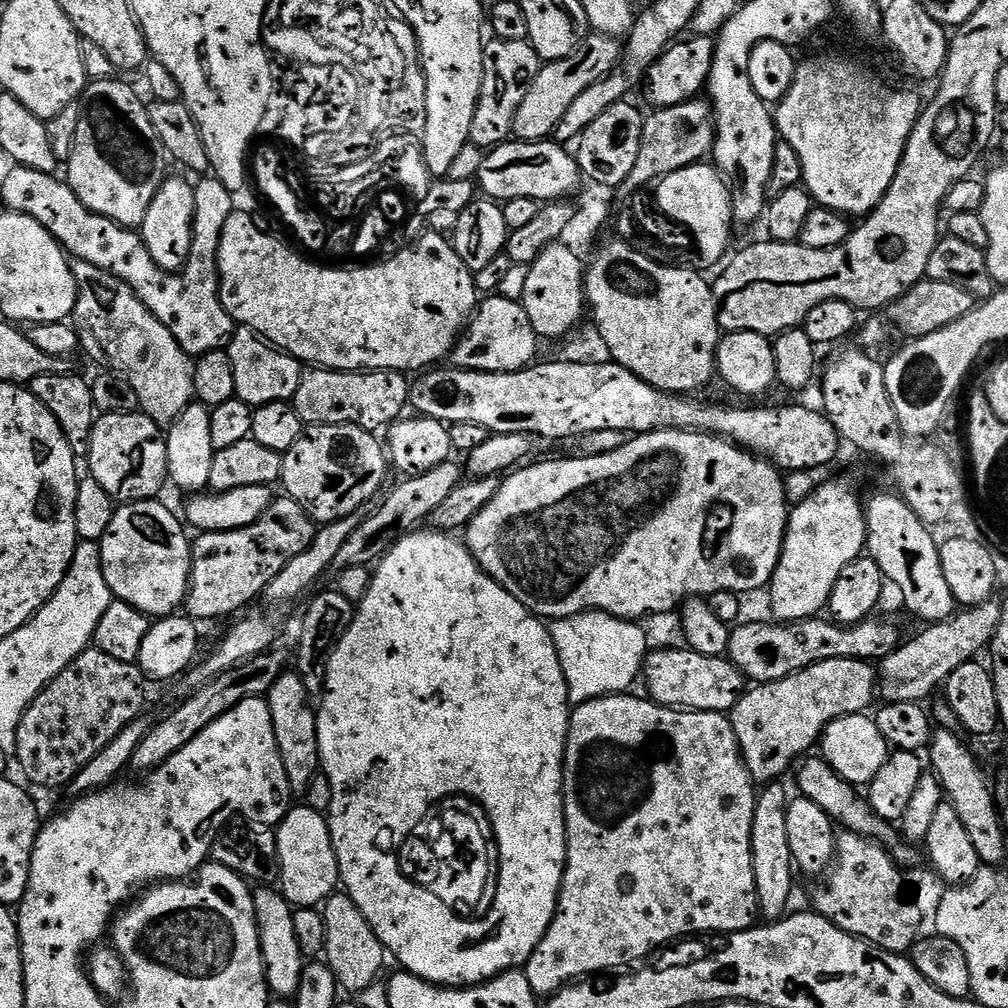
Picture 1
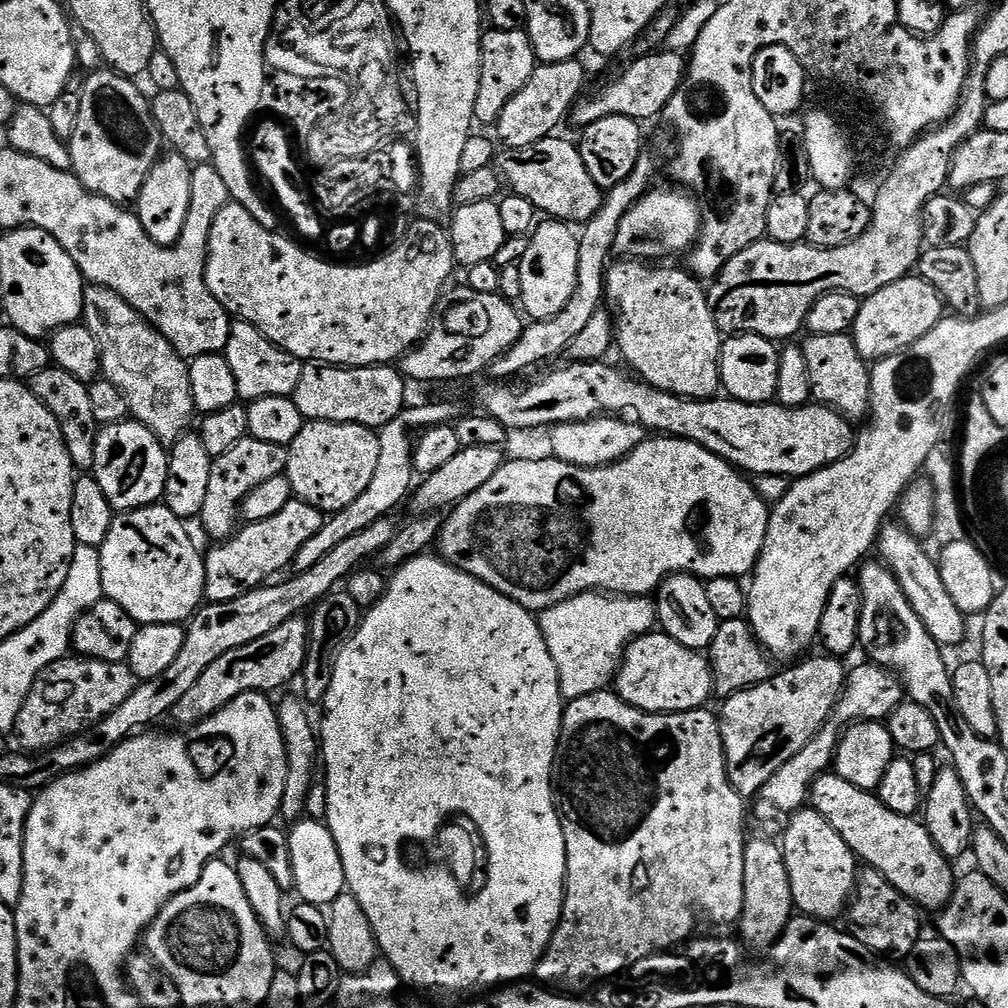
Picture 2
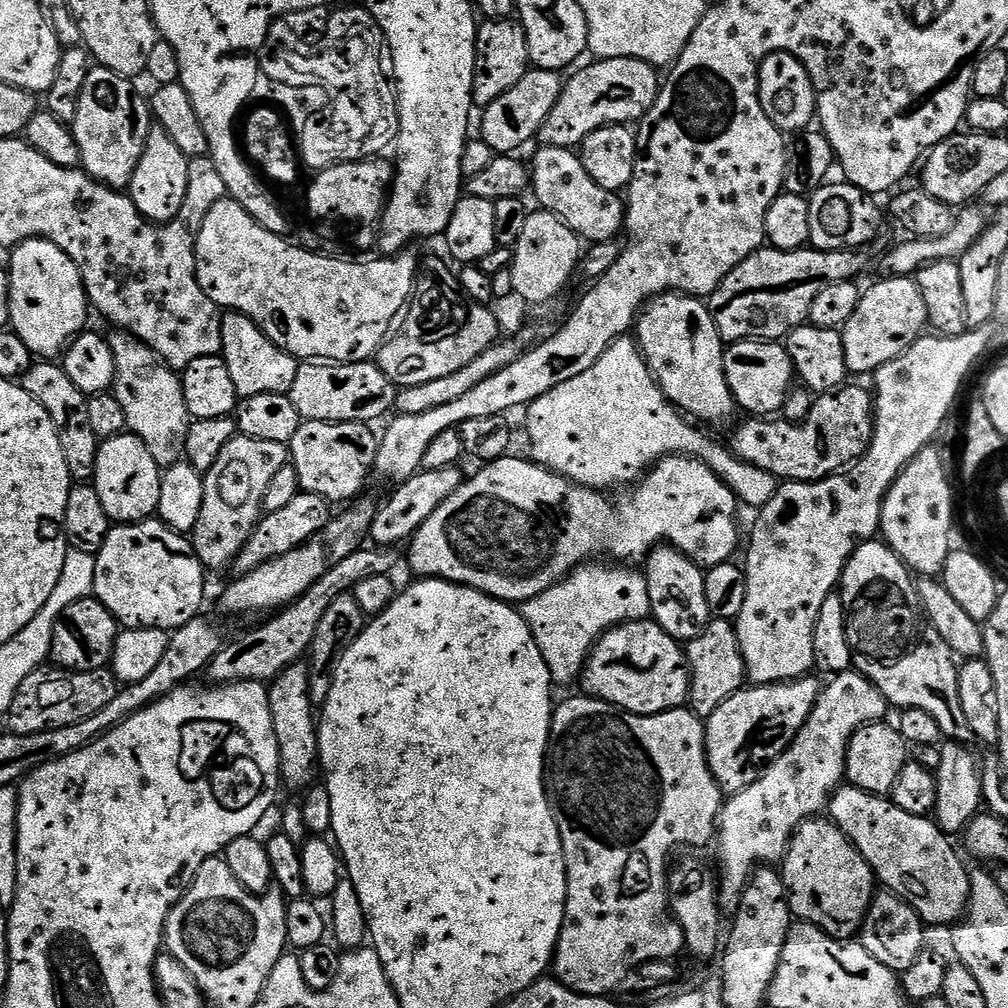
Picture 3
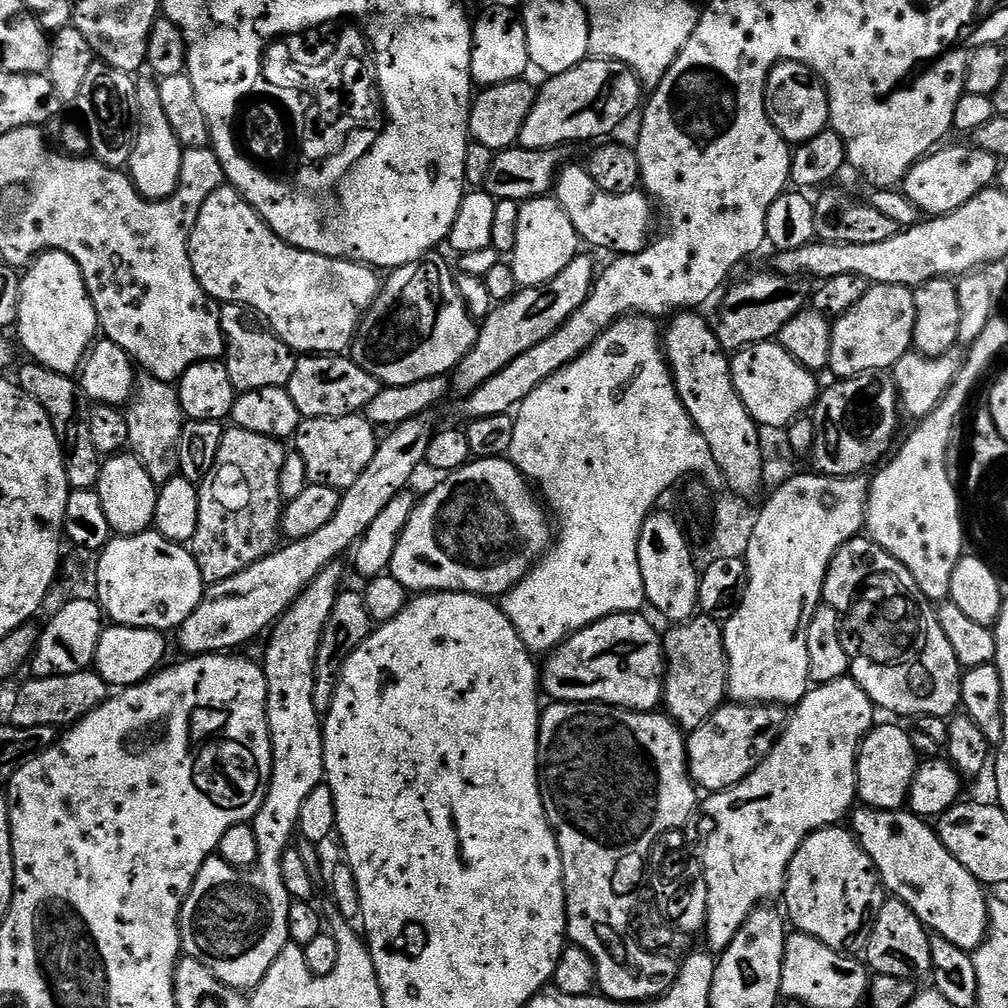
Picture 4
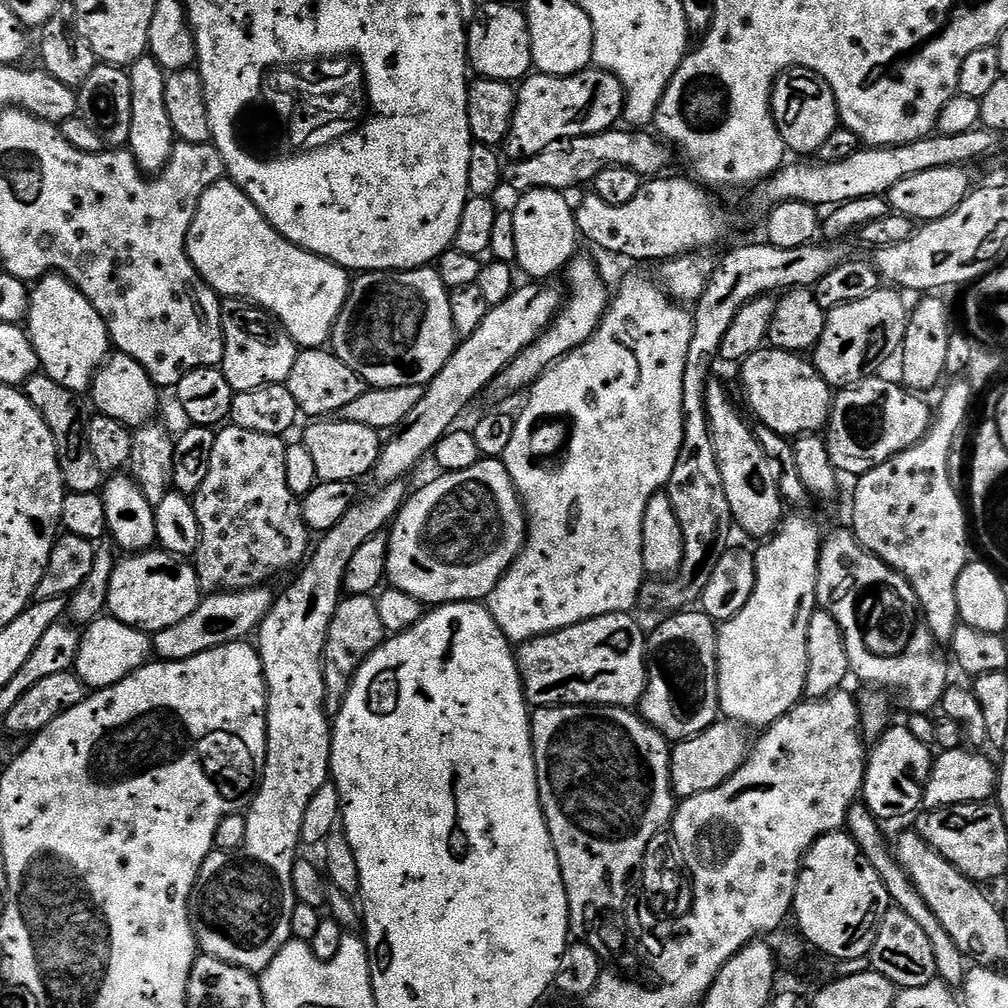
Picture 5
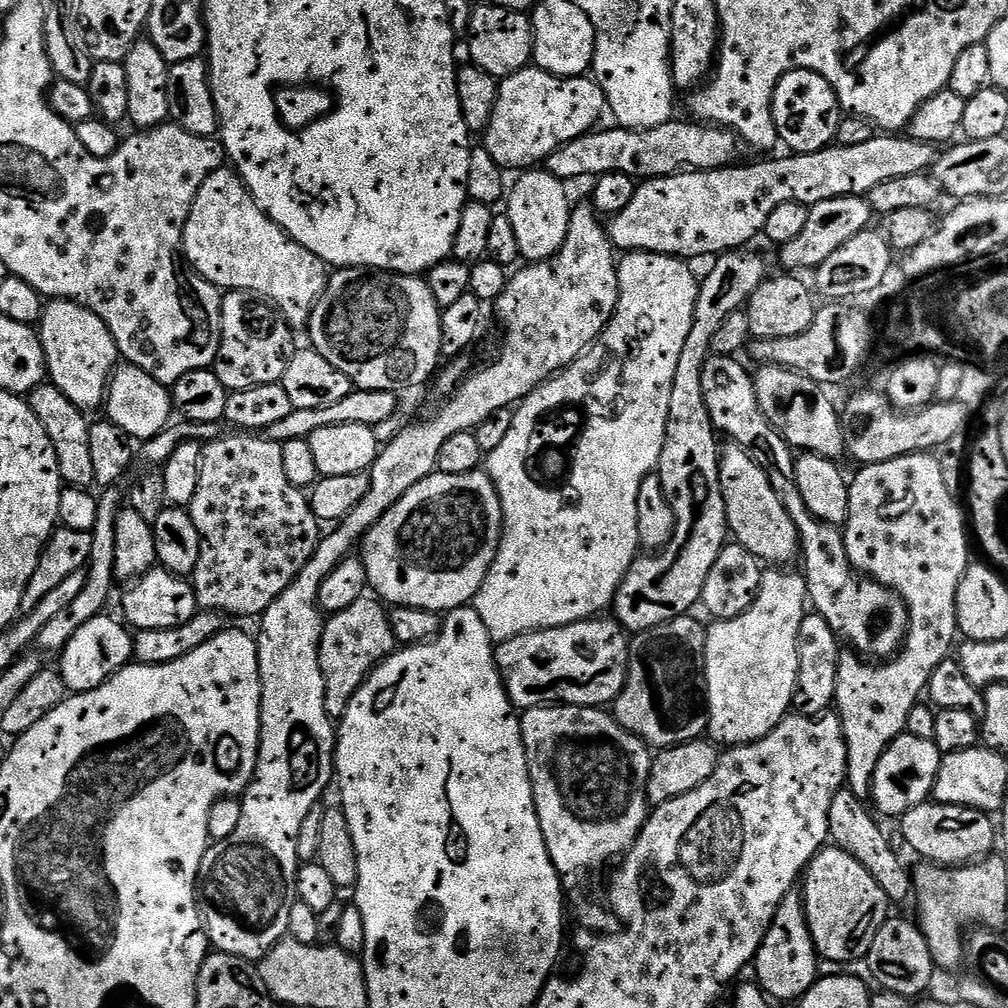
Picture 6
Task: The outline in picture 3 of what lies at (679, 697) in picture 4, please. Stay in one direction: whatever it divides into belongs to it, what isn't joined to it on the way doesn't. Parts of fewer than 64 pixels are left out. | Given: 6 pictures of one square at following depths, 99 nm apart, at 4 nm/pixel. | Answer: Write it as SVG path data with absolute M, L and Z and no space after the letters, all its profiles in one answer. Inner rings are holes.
M709 619L706 630L698 638L687 641L686 659L692 673L692 688L688 692L690 707L697 716L706 718L746 684L744 659L738 646L736 625L731 620Z

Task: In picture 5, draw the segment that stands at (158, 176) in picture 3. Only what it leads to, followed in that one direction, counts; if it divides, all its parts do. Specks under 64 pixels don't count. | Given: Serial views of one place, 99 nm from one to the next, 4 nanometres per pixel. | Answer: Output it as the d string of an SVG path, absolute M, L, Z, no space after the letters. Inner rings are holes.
M145 54L141 60L135 60L127 69L130 78L130 98L132 109L130 110L130 138L126 148L136 159L136 165L145 174L159 174L168 165L168 159L172 148L178 142L174 126L170 126L170 114L166 114L166 70L151 55Z

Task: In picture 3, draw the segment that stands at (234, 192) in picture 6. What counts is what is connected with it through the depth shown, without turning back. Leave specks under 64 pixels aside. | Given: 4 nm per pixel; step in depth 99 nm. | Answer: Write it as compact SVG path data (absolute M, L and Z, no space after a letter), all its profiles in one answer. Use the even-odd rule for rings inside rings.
M222 199L206 214L202 230L198 230L198 286L206 290L217 308L240 312L253 320L297 361L371 361L414 295L418 279L415 254L401 250L384 258L388 260L351 264L307 252L292 243L296 242L263 228L237 200Z

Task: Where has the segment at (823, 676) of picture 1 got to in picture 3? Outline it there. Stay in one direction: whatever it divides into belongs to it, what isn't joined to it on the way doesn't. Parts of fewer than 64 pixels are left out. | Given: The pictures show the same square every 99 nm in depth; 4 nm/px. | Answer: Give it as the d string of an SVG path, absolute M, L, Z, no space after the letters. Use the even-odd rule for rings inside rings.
M809 674L782 684L745 686L714 714L706 717L704 749L710 770L725 793L746 790L794 742L798 730L810 718L822 691L821 681Z

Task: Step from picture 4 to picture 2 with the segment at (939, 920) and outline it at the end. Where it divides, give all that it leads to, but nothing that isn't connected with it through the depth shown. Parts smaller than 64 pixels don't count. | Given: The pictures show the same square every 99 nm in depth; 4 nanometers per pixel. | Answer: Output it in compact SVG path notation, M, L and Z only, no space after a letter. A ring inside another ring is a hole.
M825 774L816 780L812 787L810 804L818 814L822 814L822 818L826 818L826 822L830 822L830 826L834 826L834 830L838 830L838 834L842 834L846 846L850 846L855 856L863 863L865 860L873 871L881 872L899 892L913 900L921 909L943 910L951 904L952 894L958 885L958 876L952 873L952 868L948 865L951 864L949 857L938 850L934 838L930 838L927 828L916 816L894 814L894 810L882 803L876 792L862 790L835 774Z

